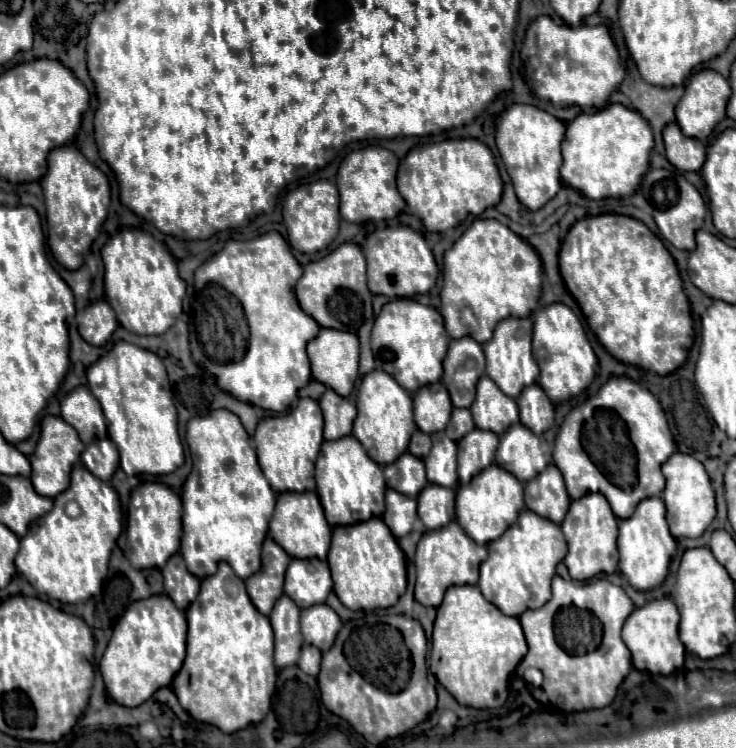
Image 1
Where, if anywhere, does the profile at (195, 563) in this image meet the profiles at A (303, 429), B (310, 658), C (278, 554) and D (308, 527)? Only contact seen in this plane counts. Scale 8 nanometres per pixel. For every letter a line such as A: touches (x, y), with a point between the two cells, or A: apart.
A: touches (260, 466)
B: apart
C: touches (261, 558)
D: touches (271, 514)

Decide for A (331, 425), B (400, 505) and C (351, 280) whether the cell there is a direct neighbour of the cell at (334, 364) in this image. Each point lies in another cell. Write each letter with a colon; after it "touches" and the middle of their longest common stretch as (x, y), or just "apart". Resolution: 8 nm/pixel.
A: touches (338, 393)
B: apart
C: touches (338, 329)

